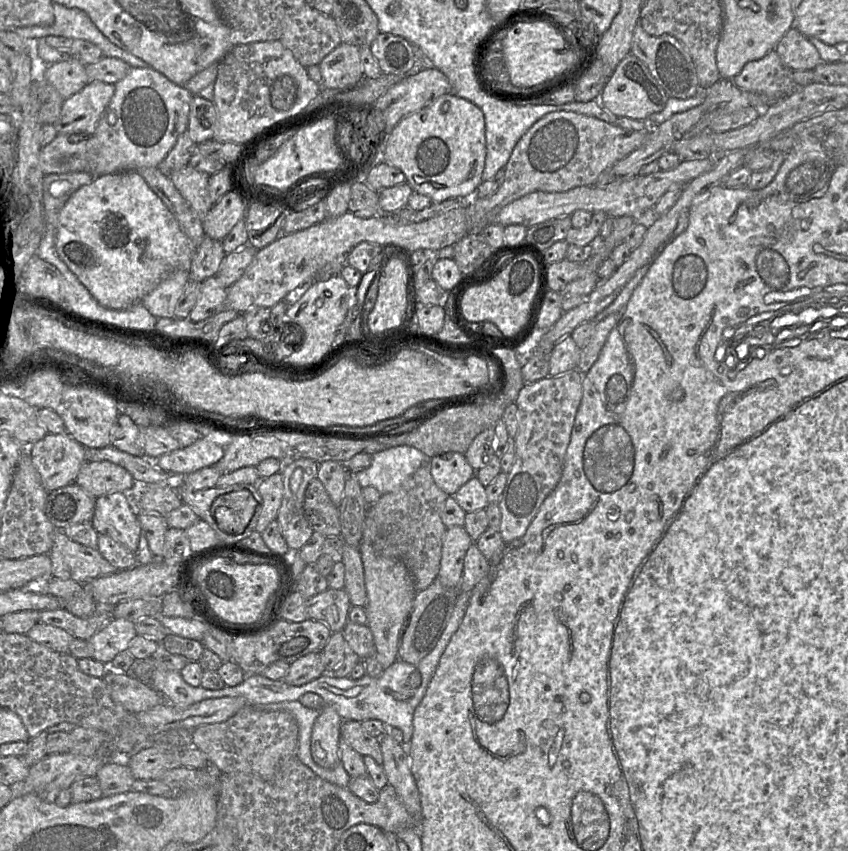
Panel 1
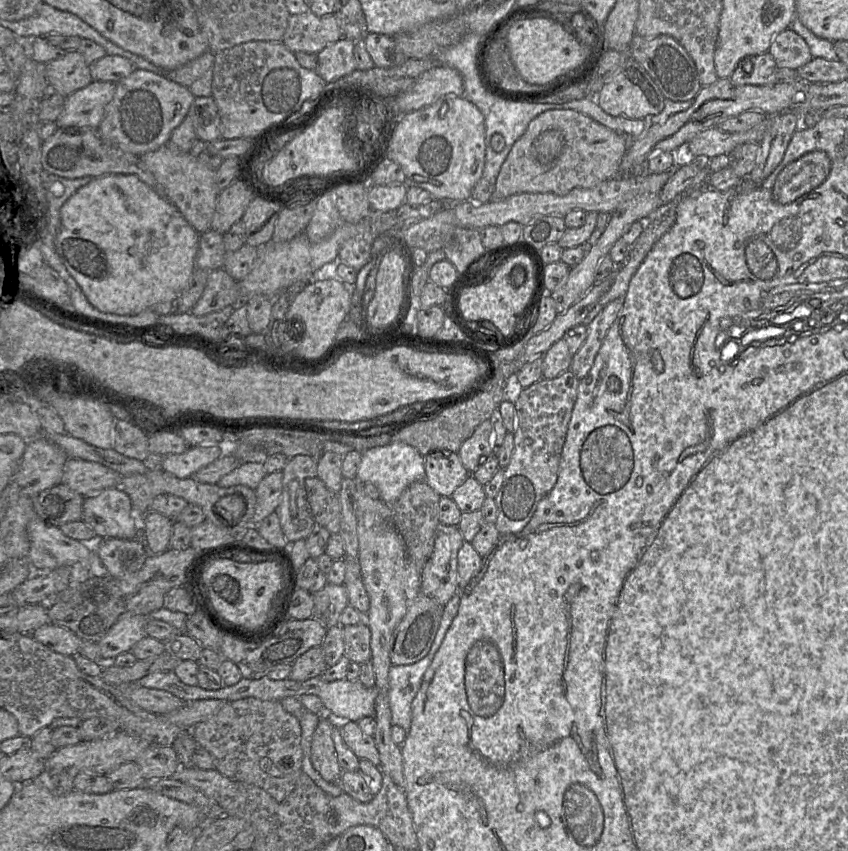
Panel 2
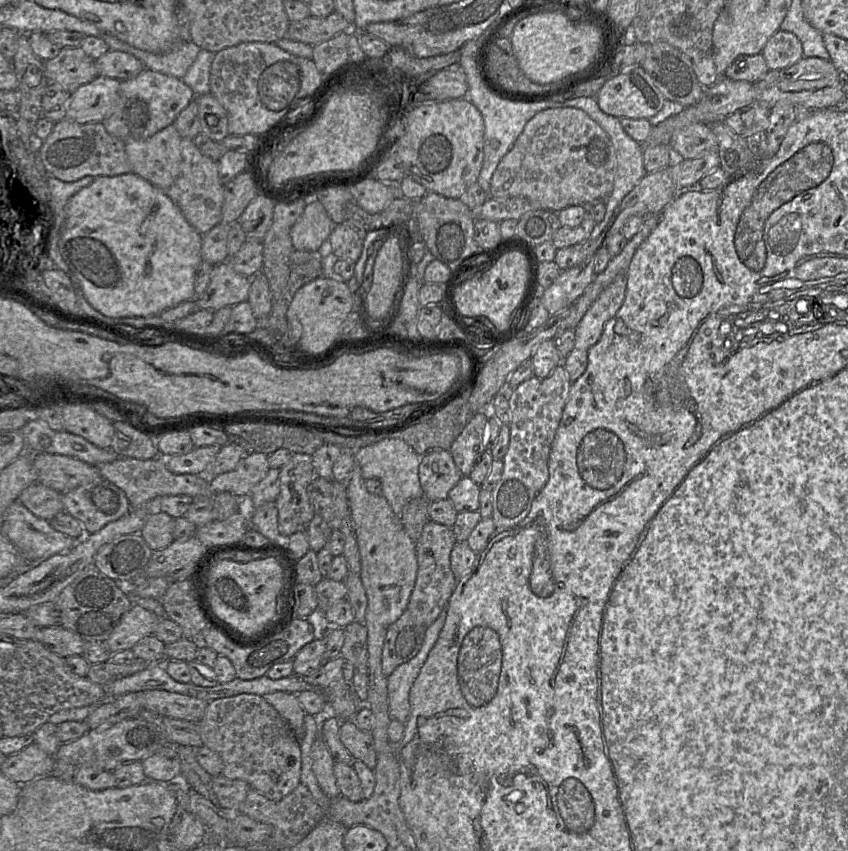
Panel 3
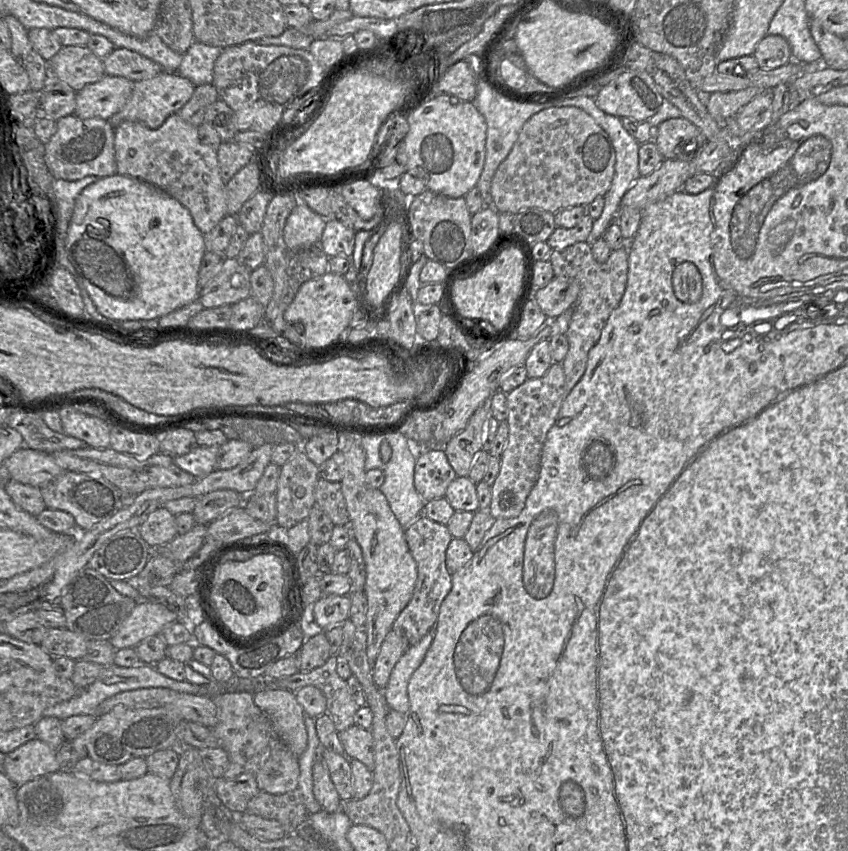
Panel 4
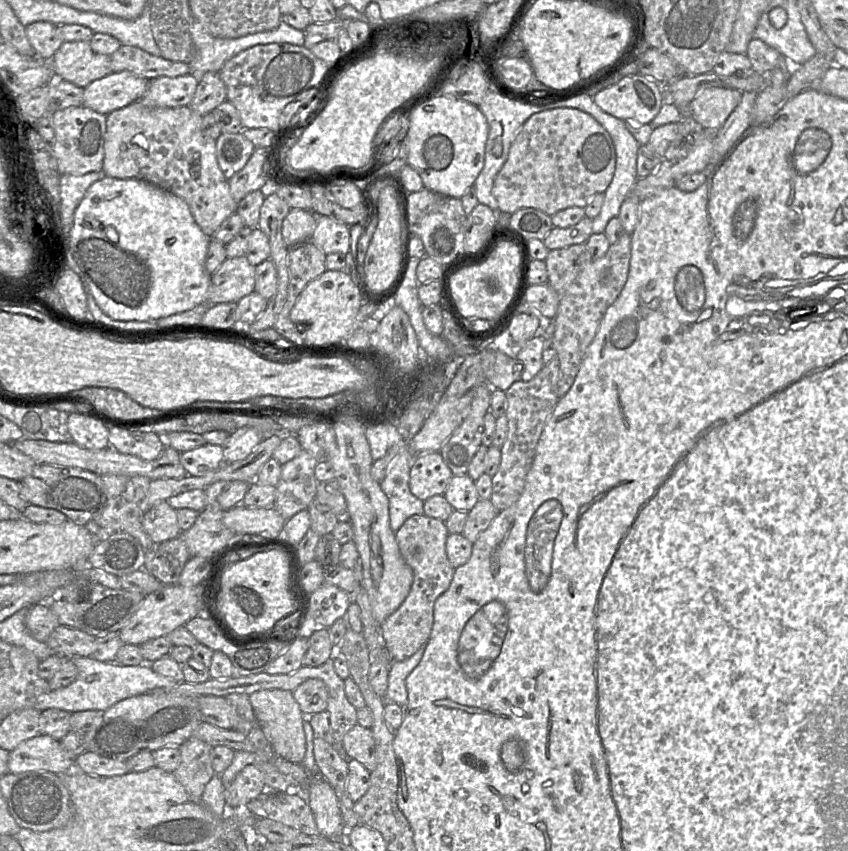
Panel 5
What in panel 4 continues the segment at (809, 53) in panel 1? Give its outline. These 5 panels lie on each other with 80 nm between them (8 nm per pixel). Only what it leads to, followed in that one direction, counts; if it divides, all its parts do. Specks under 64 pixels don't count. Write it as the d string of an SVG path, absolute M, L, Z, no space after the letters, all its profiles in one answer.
M767 34L757 44L753 56L762 69L775 69L793 60L787 40L780 35Z

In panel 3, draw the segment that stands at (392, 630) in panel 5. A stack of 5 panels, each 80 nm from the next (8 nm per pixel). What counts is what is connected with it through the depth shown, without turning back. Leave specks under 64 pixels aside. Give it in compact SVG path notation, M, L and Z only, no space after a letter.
M432 520L423 527L416 542L416 557L418 570L416 582L411 593L407 610L412 614L417 624L429 627L440 615L448 603L457 579L451 570L450 555L457 540L452 528Z

